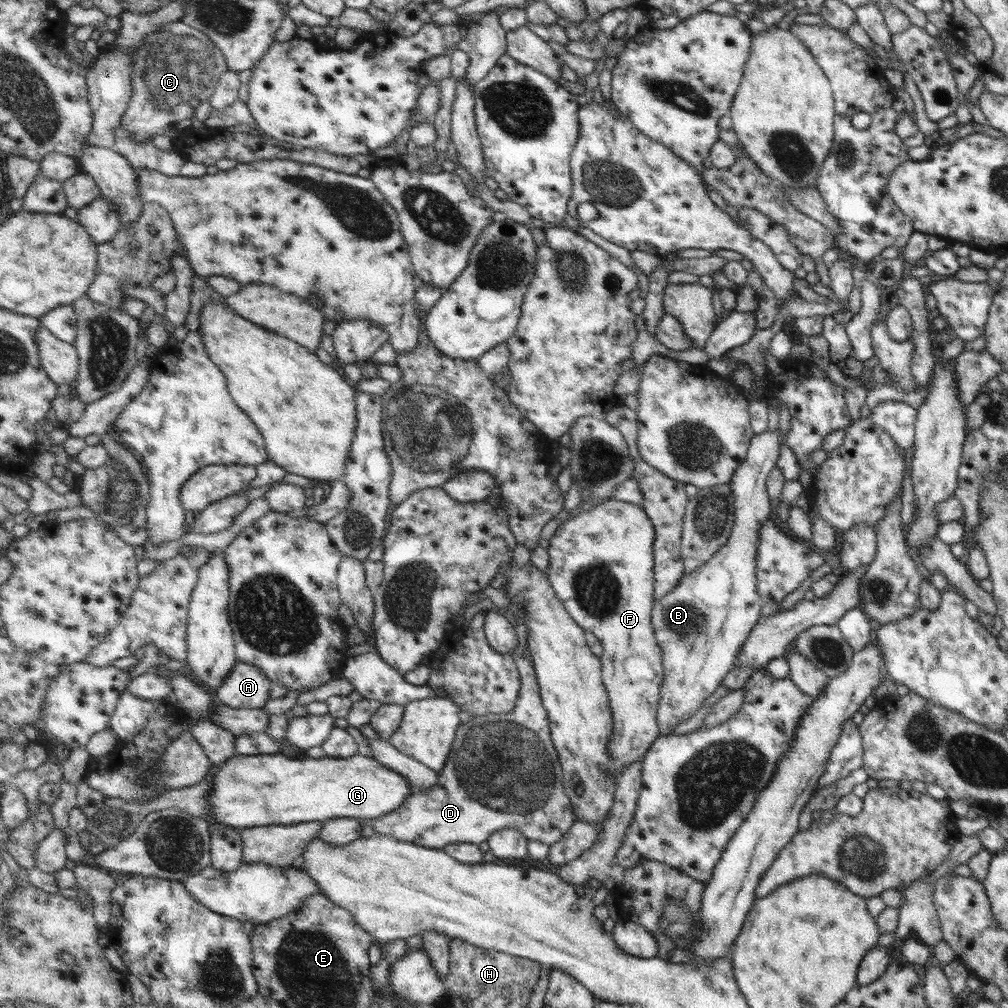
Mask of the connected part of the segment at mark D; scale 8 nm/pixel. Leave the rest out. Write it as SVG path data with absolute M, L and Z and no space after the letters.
M516 617L515 628L518 646L513 656L520 669L522 687L513 712L474 717L470 722L461 725L452 752L443 770L438 773L436 786L427 790L413 790L404 806L379 818L361 820L363 826L370 826L377 834L437 850L443 850L449 844L457 842L488 842L489 837L501 828L519 829L529 840L550 845L559 842L568 834L576 822L576 812L564 785L564 772L559 752L552 739L549 713L542 700L536 665L529 651L529 629L521 617Z

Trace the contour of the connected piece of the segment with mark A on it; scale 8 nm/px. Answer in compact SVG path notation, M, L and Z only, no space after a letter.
M237 660L232 674L214 693L217 701L233 708L265 709L273 681L262 668Z

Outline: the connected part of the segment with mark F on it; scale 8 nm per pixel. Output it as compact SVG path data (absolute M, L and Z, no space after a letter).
M613 497L589 512L579 512L572 519L565 520L549 541L550 567L546 574L557 598L561 599L573 620L597 636L605 648L605 654L600 658L602 677L615 716L608 752L615 759L612 772L619 776L630 764L644 758L652 743L662 735L658 708L665 680L664 654L657 641L652 618L656 604L655 539L656 530L645 509Z

